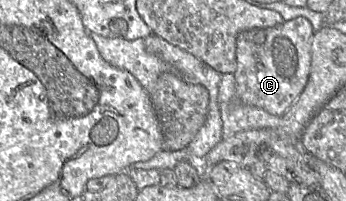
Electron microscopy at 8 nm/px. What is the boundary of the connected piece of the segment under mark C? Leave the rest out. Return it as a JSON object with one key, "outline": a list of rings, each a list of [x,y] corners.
{"outline":[[[304,17],[284,21],[272,28],[239,33],[236,39],[237,68],[234,72],[236,98],[244,105],[281,117],[307,84],[313,36],[312,25]]]}

